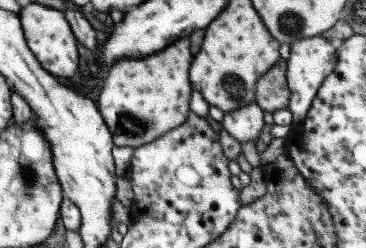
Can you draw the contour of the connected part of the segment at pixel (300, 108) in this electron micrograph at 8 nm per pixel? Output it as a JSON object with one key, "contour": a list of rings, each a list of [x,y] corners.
{"contour":[[[319,35],[298,39],[289,45],[289,57],[285,60],[285,79],[289,90],[287,111],[291,114],[293,125],[302,122],[314,100],[318,87],[334,69],[335,51],[335,43]]]}

